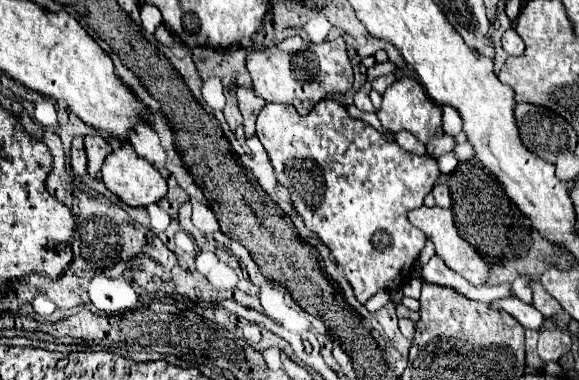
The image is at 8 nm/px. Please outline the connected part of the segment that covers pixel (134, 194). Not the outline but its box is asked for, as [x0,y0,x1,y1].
[102,144,166,206]

